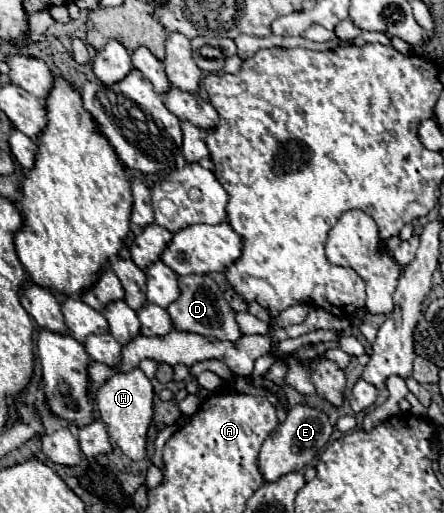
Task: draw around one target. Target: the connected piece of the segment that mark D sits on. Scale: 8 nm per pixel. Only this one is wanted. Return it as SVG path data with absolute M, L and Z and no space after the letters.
M195 274L179 276L179 290L181 296L167 308L175 330L187 330L187 332L211 336L217 340L231 340L231 342L241 338L241 330L231 314L229 304L223 298L223 292L209 276L195 276Z

